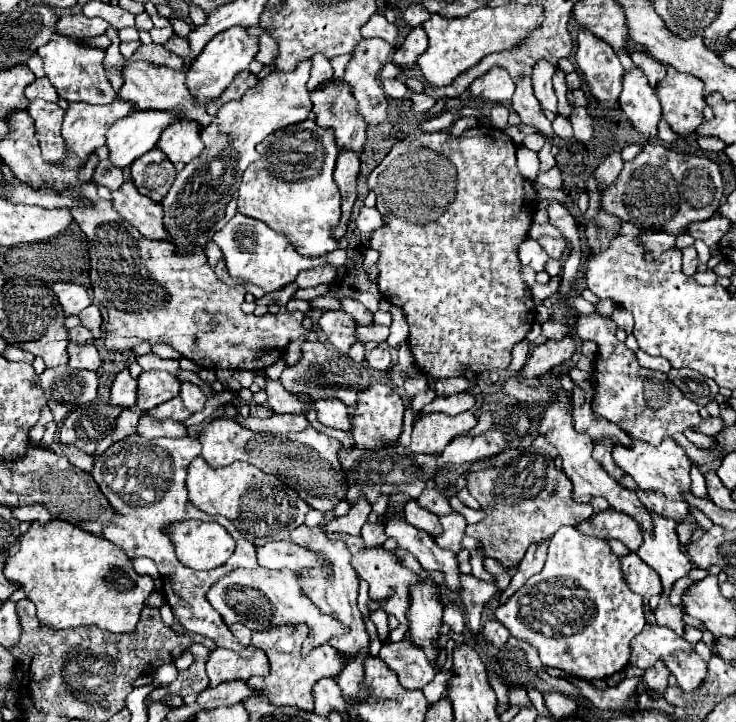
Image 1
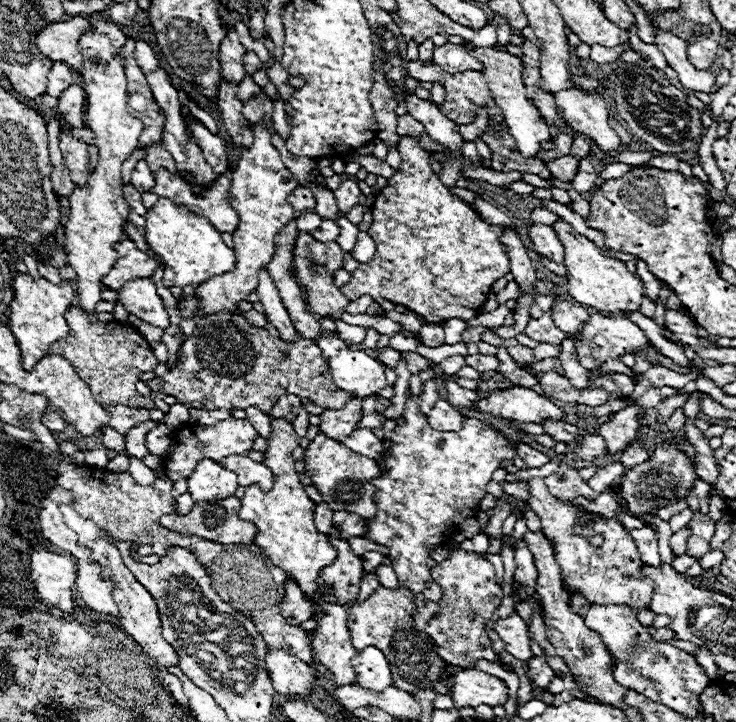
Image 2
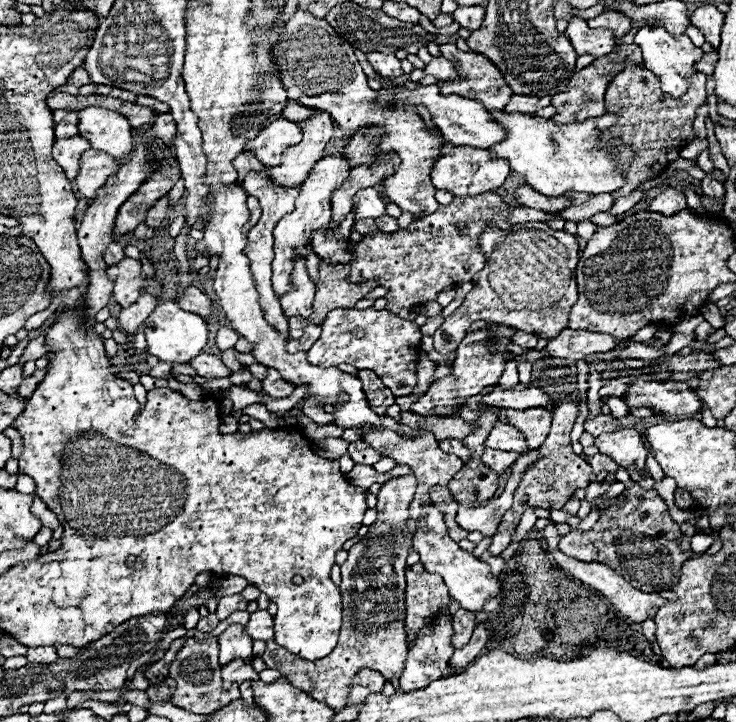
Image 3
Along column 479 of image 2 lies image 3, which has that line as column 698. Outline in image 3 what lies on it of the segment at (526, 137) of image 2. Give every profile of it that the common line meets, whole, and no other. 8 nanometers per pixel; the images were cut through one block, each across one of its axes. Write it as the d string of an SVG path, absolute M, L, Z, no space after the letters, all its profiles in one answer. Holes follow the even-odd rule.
M650 26L638 28L638 32L634 36L634 44L638 44L642 48L644 66L660 78L662 90L668 92L670 96L682 96L682 92L686 92L690 72L696 72L694 62L698 62L704 56L704 52L700 48L696 48L686 34L672 36L664 28L650 28Z

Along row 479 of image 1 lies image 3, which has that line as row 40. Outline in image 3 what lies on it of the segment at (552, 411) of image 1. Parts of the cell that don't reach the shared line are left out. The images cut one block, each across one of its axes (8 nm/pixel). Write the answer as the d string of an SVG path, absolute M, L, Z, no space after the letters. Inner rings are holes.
M582 18L570 20L570 24L566 28L566 36L568 36L568 40L574 46L578 56L592 54L594 58L600 58L600 56L610 54L612 46L614 46L614 40L612 40L610 32L594 30Z

